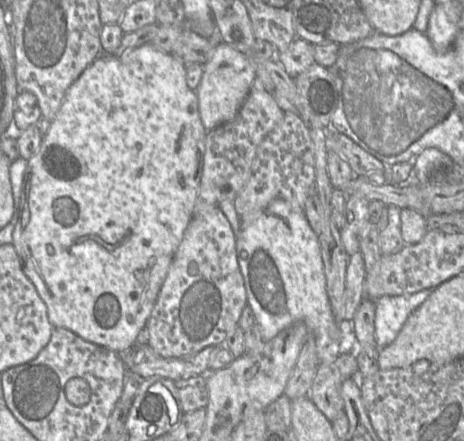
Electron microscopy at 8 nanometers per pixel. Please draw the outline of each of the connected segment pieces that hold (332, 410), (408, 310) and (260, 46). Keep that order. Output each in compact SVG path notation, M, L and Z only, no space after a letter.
M341 354L331 363L320 363L310 389L310 399L333 422L344 413L342 384L349 378L358 377L358 362L353 354Z
M432 289L398 296L384 295L375 301L375 341L383 348L391 344L410 314L429 297Z
M259 39L255 40L251 55L244 55L224 42L215 47L212 57L203 65L203 75L196 89L200 118L207 131L236 117L256 78L257 65L274 58L276 52L271 43Z

